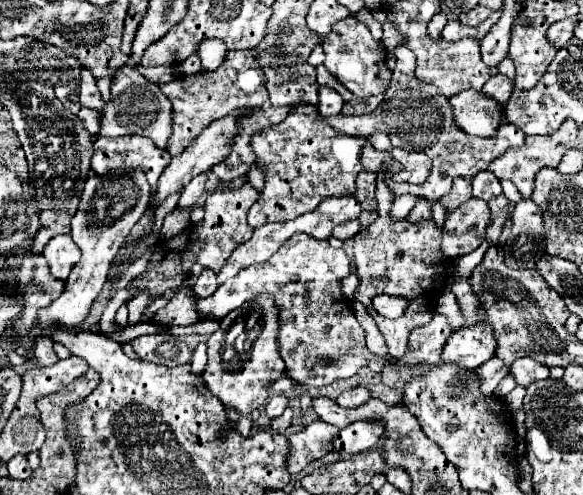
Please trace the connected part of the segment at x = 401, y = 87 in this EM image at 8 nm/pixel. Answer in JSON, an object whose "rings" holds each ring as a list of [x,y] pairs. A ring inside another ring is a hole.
{"rings":[[[398,46],[396,68],[394,68],[396,86],[390,86],[382,106],[378,106],[378,110],[376,110],[378,116],[370,116],[370,114],[342,116],[342,114],[338,114],[338,116],[330,116],[324,120],[338,132],[346,132],[346,134],[366,140],[366,146],[362,148],[362,166],[368,170],[374,170],[374,162],[378,158],[374,154],[374,148],[368,142],[368,136],[376,130],[384,130],[392,138],[396,136],[396,142],[392,142],[392,146],[396,146],[396,148],[402,148],[408,152],[426,152],[434,162],[434,170],[430,172],[428,180],[420,186],[390,182],[390,190],[394,194],[418,194],[428,200],[440,200],[440,196],[444,196],[450,190],[450,184],[456,176],[474,176],[474,174],[486,170],[488,164],[494,158],[502,156],[508,148],[522,146],[526,134],[512,124],[502,124],[502,128],[498,130],[498,136],[494,136],[494,138],[478,138],[478,136],[470,136],[470,134],[462,132],[458,126],[454,126],[454,114],[452,114],[450,102],[448,102],[448,96],[434,90],[432,84],[420,82],[414,76],[414,68],[416,68],[414,52],[408,50],[406,46]],[[430,92],[434,92],[434,96],[426,96]]]}

